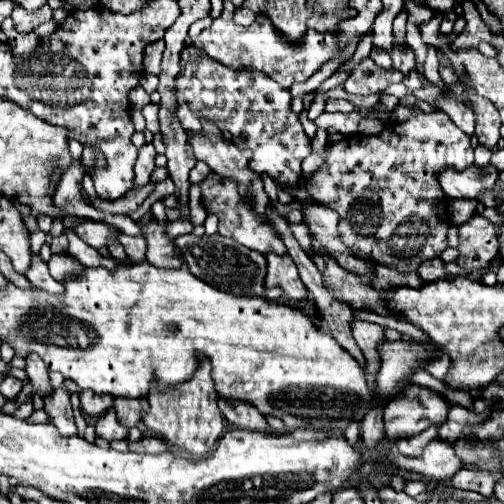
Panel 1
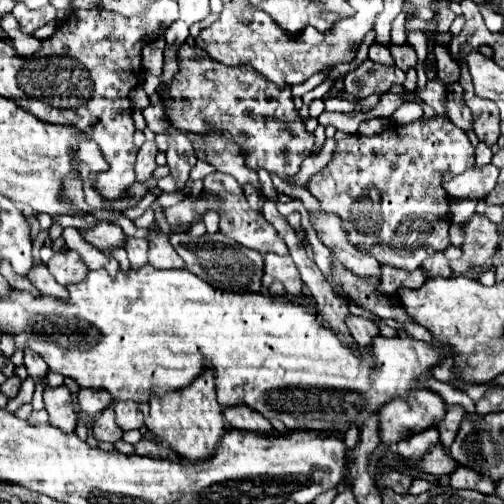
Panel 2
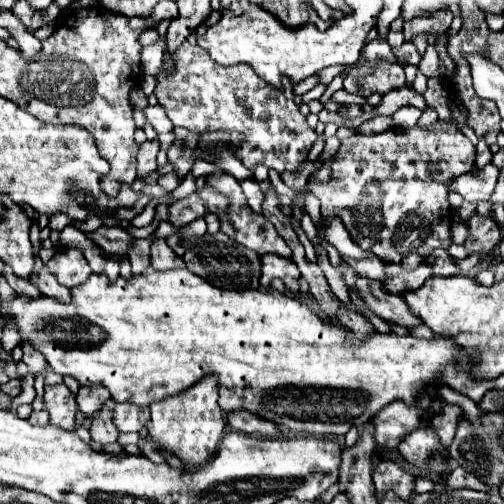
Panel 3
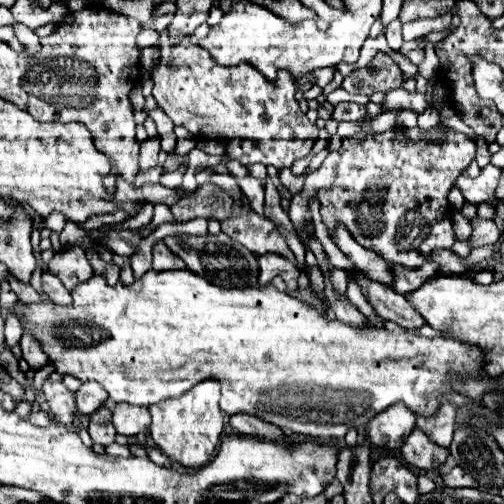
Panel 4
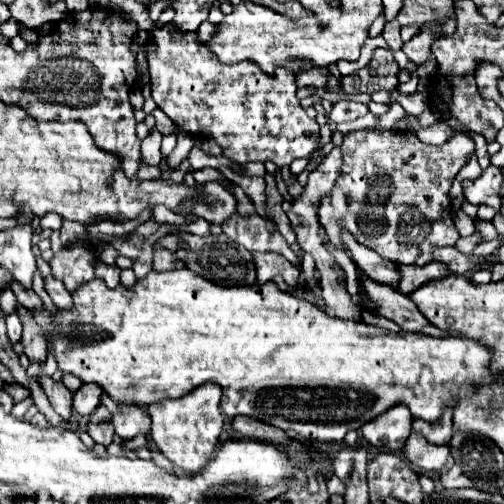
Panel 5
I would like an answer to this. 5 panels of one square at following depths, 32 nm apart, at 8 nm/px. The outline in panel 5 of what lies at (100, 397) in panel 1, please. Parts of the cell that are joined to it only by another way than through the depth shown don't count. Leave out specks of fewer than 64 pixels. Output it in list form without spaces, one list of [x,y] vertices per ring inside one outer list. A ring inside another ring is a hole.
[[[82,384],[74,394],[74,410],[78,414],[92,414],[96,406],[100,406],[102,388],[98,384]]]

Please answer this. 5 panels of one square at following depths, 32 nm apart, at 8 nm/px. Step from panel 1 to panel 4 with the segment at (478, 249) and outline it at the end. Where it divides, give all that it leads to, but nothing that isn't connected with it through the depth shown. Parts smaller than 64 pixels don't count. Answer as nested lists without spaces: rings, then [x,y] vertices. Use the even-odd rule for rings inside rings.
[[[476,216],[476,218],[472,218],[472,228],[474,228],[474,232],[470,236],[470,242],[474,248],[496,242],[500,238],[500,232],[492,220],[482,220]]]

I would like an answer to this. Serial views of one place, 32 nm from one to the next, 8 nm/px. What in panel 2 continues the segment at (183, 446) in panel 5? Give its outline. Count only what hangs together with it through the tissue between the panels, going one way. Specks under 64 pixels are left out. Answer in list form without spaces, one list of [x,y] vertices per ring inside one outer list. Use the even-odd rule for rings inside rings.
[[[204,372],[204,376],[198,376],[192,384],[188,384],[188,388],[150,400],[150,416],[144,424],[158,444],[168,446],[188,462],[202,462],[212,458],[220,438],[226,432],[224,414],[216,400],[214,374]]]

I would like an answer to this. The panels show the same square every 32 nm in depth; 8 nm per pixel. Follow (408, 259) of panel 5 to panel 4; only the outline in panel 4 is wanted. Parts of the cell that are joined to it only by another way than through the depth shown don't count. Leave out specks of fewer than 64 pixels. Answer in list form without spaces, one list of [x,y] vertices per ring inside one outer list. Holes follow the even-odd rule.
[[[448,130],[444,142],[432,144],[426,142],[422,136],[418,138],[404,138],[394,132],[374,134],[366,138],[366,142],[358,140],[344,140],[340,148],[340,164],[338,164],[338,178],[334,180],[330,190],[318,194],[322,204],[320,216],[326,228],[332,232],[336,224],[344,224],[352,236],[366,248],[376,250],[384,260],[404,266],[420,266],[430,260],[432,250],[436,248],[450,248],[456,242],[456,234],[452,228],[452,208],[448,202],[448,190],[456,182],[454,178],[470,164],[476,154],[476,144],[454,130]]]

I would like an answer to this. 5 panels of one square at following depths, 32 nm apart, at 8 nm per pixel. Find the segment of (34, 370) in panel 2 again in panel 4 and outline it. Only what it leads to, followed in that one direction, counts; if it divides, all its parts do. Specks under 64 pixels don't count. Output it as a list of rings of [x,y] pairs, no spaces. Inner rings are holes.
[[[24,332],[20,346],[22,346],[22,356],[28,360],[32,368],[42,368],[48,362],[48,356],[42,350],[42,342],[32,332]]]

